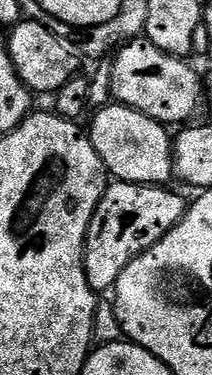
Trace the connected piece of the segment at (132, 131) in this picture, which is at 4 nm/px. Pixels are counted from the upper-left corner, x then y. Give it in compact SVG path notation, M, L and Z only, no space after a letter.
M116 101L109 102L106 107L96 108L92 112L92 119L93 124L87 127L89 140L91 145L95 145L95 153L99 153L106 171L114 180L138 183L144 187L169 185L174 182L174 140L171 135L169 139L170 128L166 124Z

